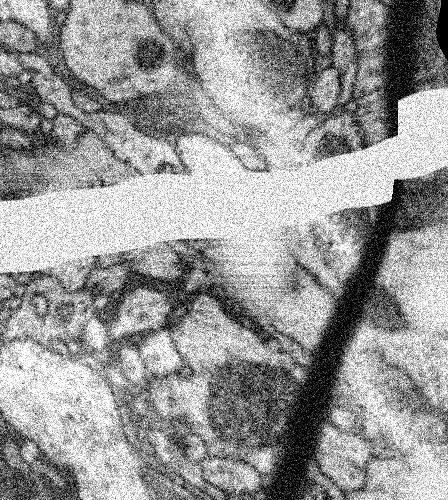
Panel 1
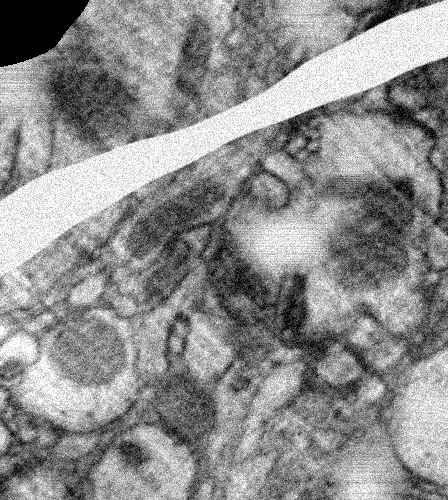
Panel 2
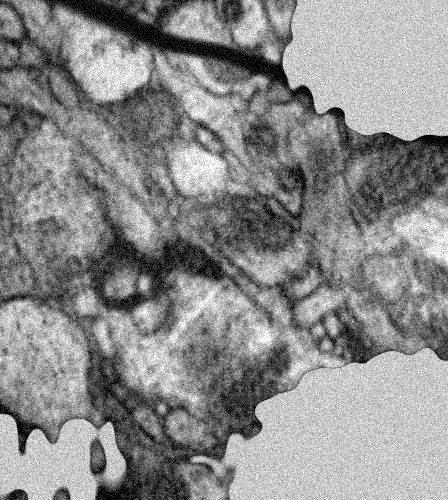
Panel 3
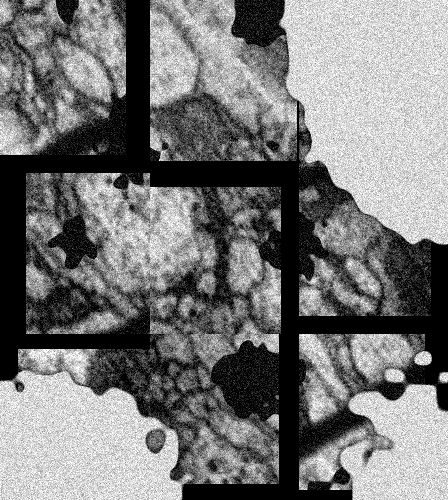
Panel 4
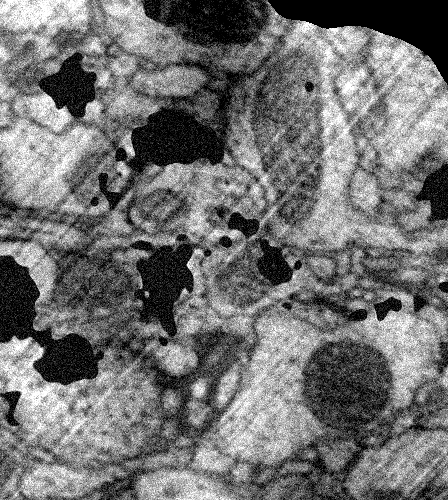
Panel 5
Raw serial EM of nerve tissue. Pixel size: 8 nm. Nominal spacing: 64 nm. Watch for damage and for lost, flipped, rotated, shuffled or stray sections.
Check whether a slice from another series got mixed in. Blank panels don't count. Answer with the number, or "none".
none

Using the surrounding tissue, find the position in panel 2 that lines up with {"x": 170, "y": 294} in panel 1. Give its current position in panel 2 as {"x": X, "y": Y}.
{"x": 313, "y": 359}

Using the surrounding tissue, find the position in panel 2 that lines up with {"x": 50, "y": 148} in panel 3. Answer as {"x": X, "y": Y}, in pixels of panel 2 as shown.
{"x": 249, "y": 482}

